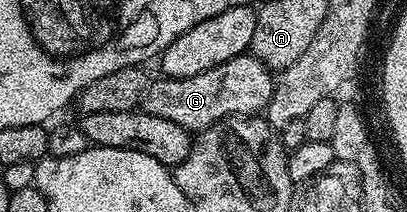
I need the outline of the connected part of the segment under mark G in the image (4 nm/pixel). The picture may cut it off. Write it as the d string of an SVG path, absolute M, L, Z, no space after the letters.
M250 55L234 57L189 79L160 76L158 80L152 80L148 84L147 94L141 102L143 112L157 115L160 119L170 119L173 123L181 123L181 127L192 131L208 129L213 123L223 121L226 117L262 114L275 90L272 70Z

